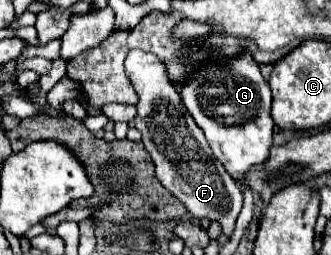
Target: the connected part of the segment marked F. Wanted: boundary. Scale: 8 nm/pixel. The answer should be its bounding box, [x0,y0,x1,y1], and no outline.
[125,50,243,236]

